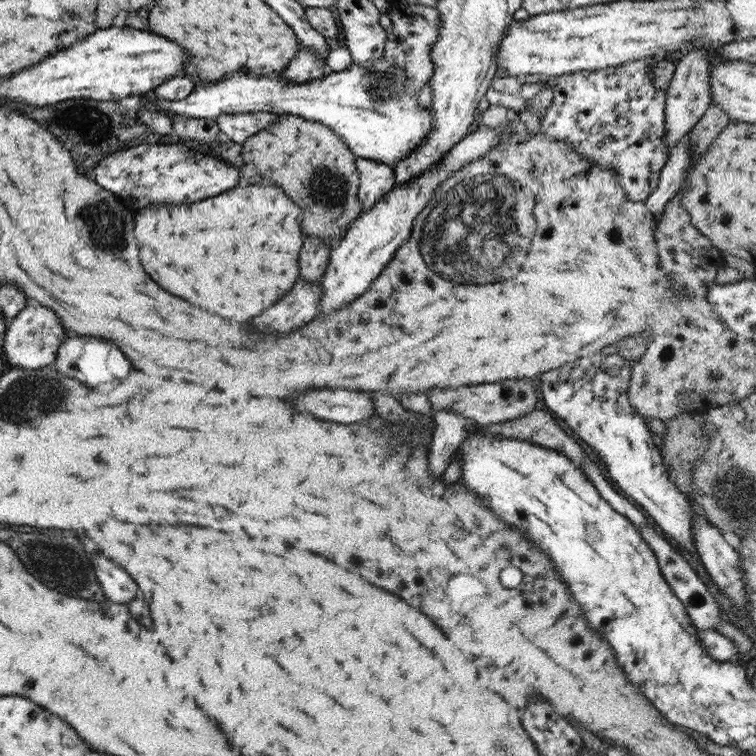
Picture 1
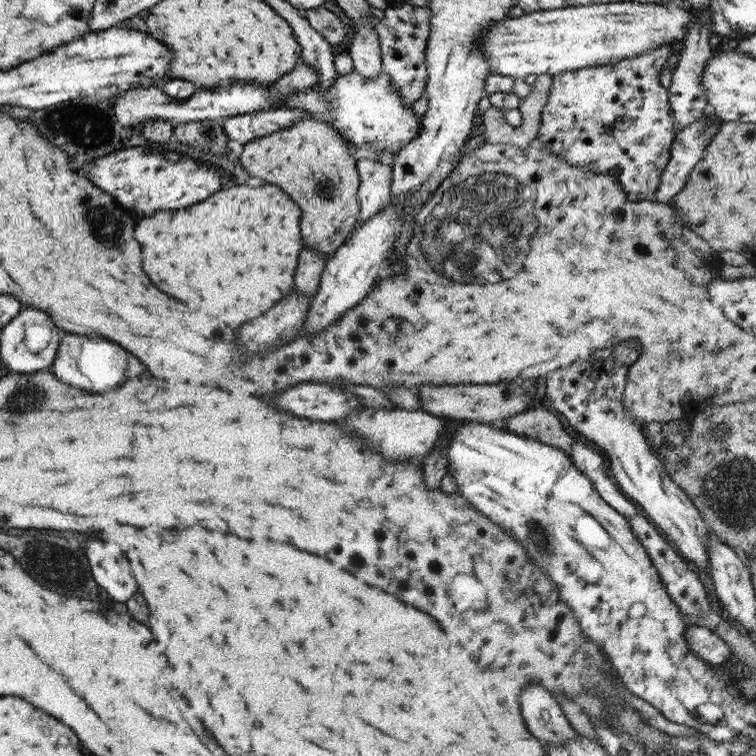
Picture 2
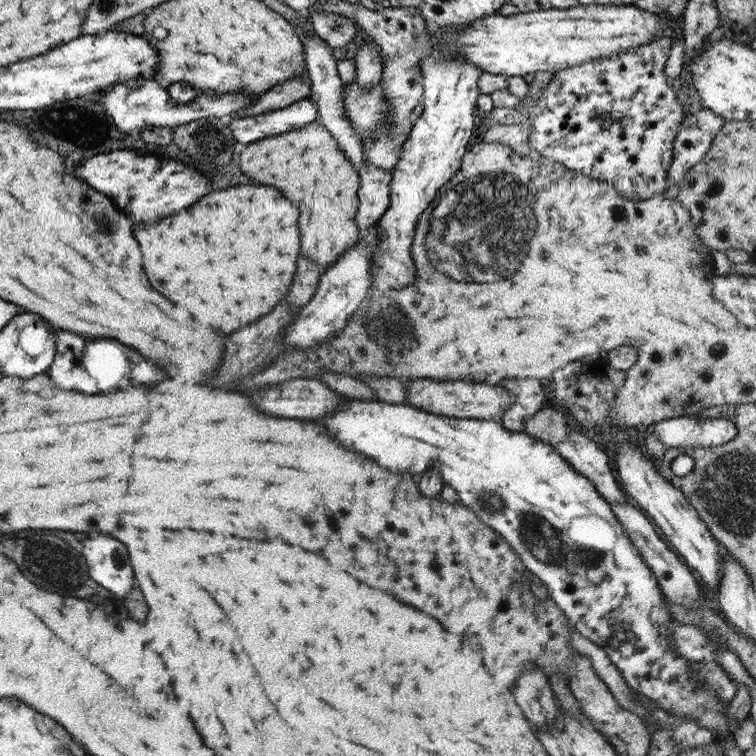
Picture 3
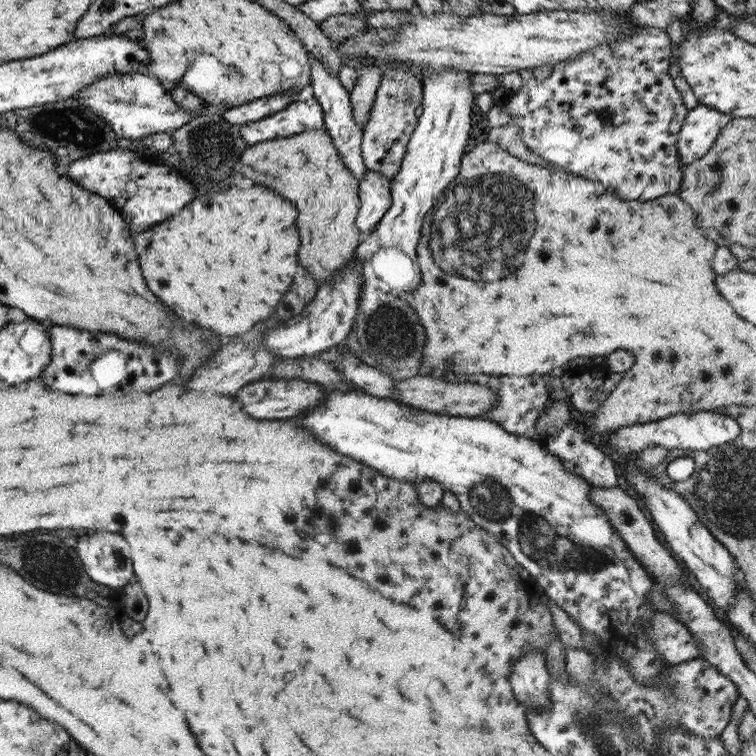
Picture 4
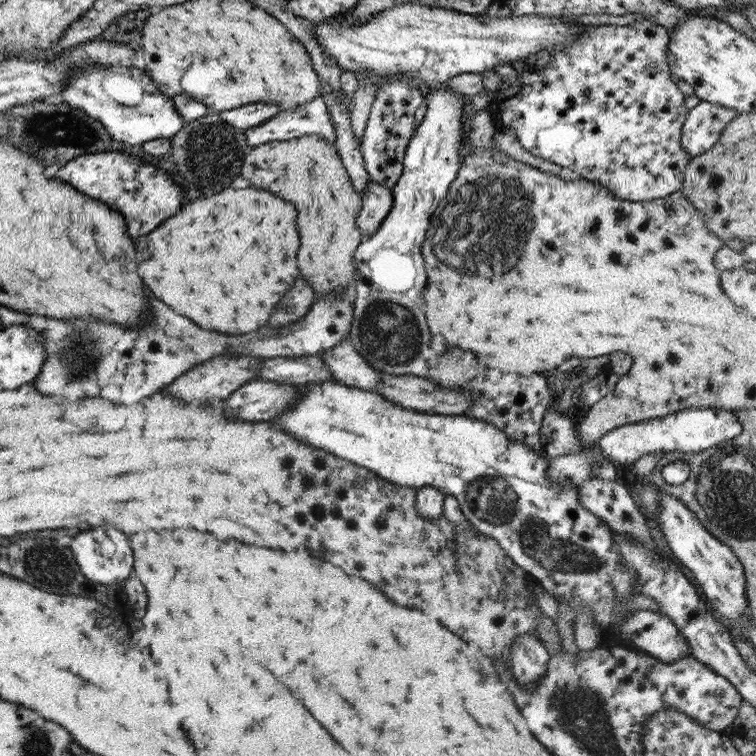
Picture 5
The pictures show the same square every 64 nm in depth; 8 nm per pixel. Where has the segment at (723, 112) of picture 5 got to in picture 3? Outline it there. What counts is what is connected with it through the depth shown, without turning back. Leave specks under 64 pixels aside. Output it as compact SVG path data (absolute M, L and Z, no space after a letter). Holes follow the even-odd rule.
M699 108L684 116L672 141L671 164L667 168L667 179L671 181L671 186L663 196L673 197L687 169L705 156L724 121L723 117L705 108Z

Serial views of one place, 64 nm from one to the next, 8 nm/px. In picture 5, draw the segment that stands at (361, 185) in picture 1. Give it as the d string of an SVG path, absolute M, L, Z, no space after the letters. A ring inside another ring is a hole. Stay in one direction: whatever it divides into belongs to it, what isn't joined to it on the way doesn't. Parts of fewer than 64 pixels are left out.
M367 182L366 190L360 195L361 206L355 218L355 224L363 239L373 234L391 208L392 196L389 189L382 188L383 184Z

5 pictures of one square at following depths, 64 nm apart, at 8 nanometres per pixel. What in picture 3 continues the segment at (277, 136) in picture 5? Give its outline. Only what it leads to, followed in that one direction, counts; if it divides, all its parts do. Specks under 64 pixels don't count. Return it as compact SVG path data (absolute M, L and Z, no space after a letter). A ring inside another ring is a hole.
M307 98L296 100L289 106L257 116L233 118L228 123L235 143L242 147L265 137L277 136L289 130L297 130L309 122L319 122L317 107Z

